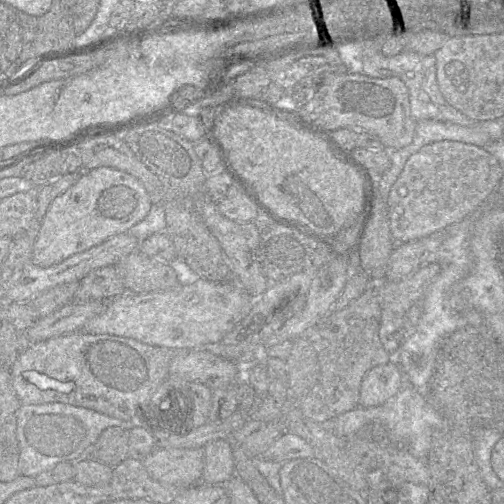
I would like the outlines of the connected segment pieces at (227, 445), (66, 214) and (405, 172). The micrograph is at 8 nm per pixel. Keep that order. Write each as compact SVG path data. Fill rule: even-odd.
M215 439L203 447L204 469L202 482L224 485L234 474L232 455L233 442L230 439Z
M98 167L84 171L78 181L50 204L34 244L32 262L50 267L127 232L150 212L152 202L143 184L127 172Z
M439 141L425 145L407 160L390 190L387 207L393 240L396 243L408 243L444 233L448 227L486 206L495 196L502 176L503 168L483 147L456 141Z

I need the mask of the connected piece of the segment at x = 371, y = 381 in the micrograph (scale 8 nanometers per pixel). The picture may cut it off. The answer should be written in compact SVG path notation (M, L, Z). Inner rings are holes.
M395 362L377 365L364 376L358 406L375 407L392 398L401 387L401 369Z

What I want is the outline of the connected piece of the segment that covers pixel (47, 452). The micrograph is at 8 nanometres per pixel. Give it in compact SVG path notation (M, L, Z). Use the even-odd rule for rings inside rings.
M60 402L20 404L16 420L20 475L36 477L58 463L79 461L79 456L94 445L102 432L114 426L130 432L136 423L126 422L89 408Z

